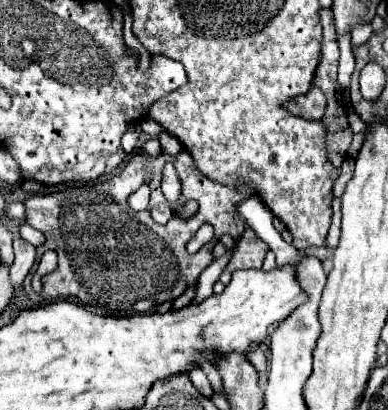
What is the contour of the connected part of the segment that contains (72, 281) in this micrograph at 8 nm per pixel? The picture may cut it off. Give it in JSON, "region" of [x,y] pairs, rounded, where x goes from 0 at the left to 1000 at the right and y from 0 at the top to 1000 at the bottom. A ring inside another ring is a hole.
{"region":[[[466,368],[456,383],[415,373],[399,388],[374,388],[363,373],[353,373],[281,446],[240,451],[224,466],[204,466],[204,456],[173,456],[126,476],[80,476],[64,490],[70,544],[101,559],[121,588],[116,598],[95,602],[95,641],[59,690],[64,715],[90,744],[131,739],[157,724],[198,724],[204,739],[255,768],[338,773],[343,763],[394,763],[415,739],[456,729],[482,700],[503,695],[503,680],[549,637],[544,612],[570,573],[590,568],[611,583],[626,568],[631,539],[621,539],[601,510],[611,510],[611,490],[626,490],[647,476],[652,461],[601,461],[528,432],[508,402],[497,402],[487,368]],[[430,393],[446,393],[466,432],[472,471],[461,490],[436,495],[446,529],[425,549],[410,549],[394,539],[384,515],[338,515],[327,480],[379,446],[389,456],[389,495],[425,495],[430,485],[415,471],[415,412]],[[379,417],[389,417],[384,441],[374,427]],[[482,485],[503,485],[513,510],[497,529],[472,534],[456,520],[466,520]],[[523,544],[549,549],[549,588],[523,598],[513,617],[487,622],[477,612],[482,588]],[[126,607],[147,617],[152,646],[137,666],[106,676],[111,705],[90,720],[80,705],[80,680],[111,617]]]}

